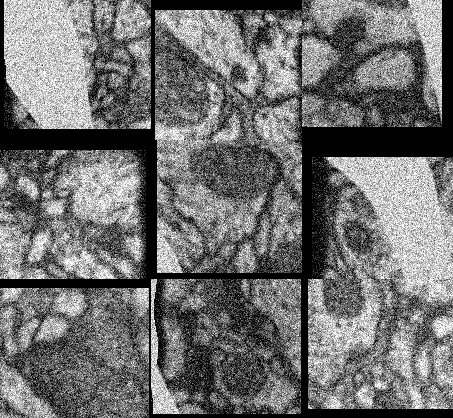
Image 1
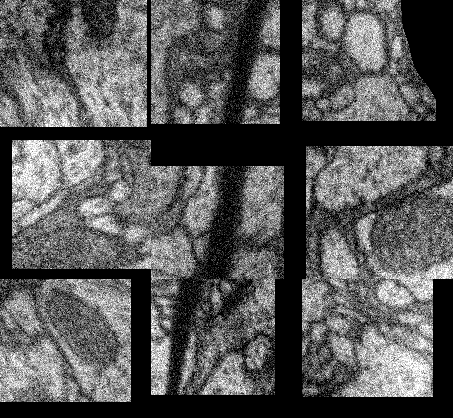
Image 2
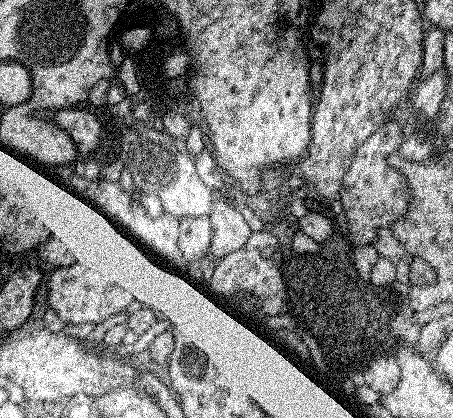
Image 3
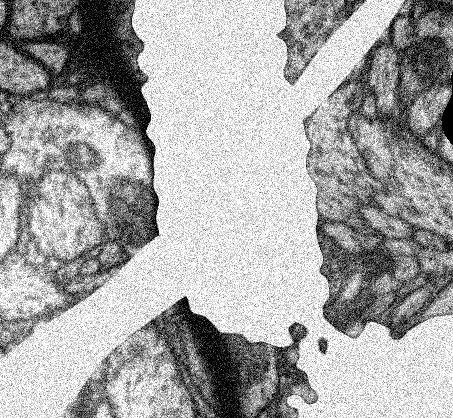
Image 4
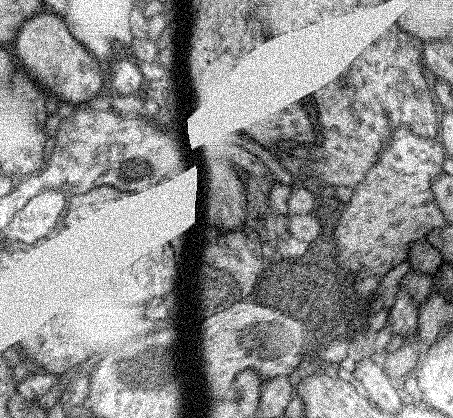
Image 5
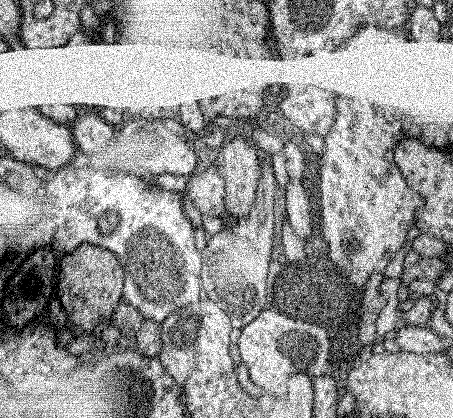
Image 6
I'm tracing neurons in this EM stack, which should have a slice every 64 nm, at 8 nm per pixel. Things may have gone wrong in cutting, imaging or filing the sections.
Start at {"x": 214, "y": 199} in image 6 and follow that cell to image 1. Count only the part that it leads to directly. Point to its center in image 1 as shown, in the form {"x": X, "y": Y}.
{"x": 102, "y": 10}

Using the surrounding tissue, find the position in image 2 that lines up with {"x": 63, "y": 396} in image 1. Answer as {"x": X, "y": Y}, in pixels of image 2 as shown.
{"x": 61, "y": 258}

